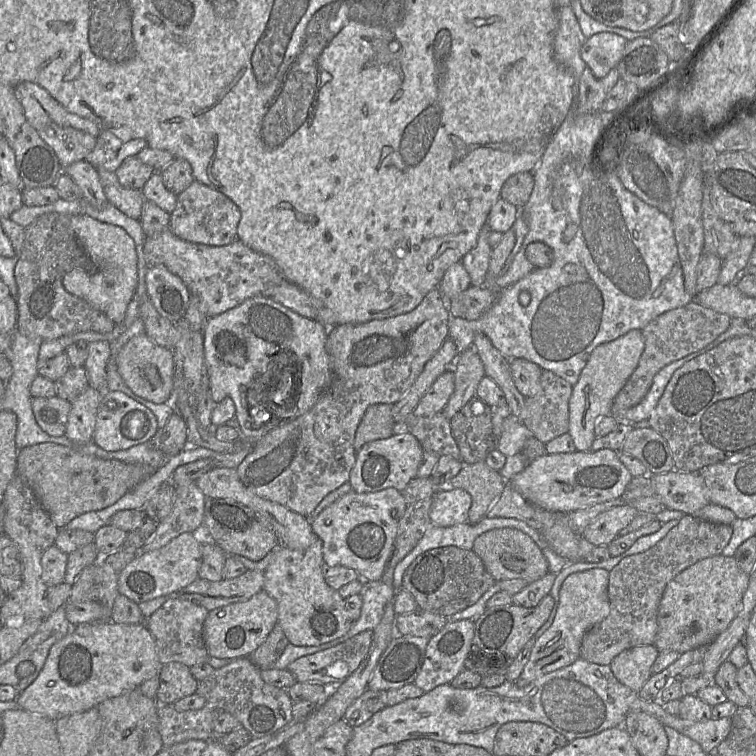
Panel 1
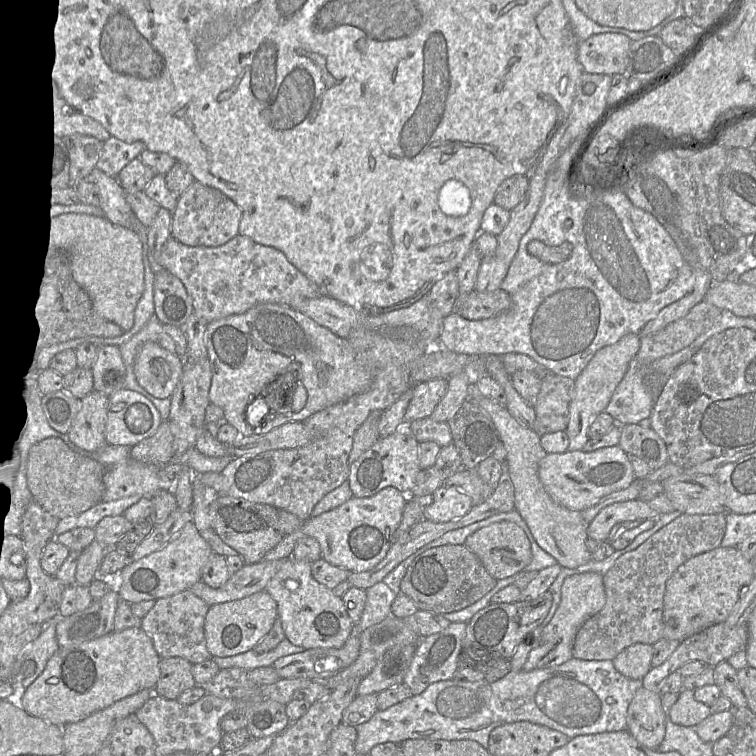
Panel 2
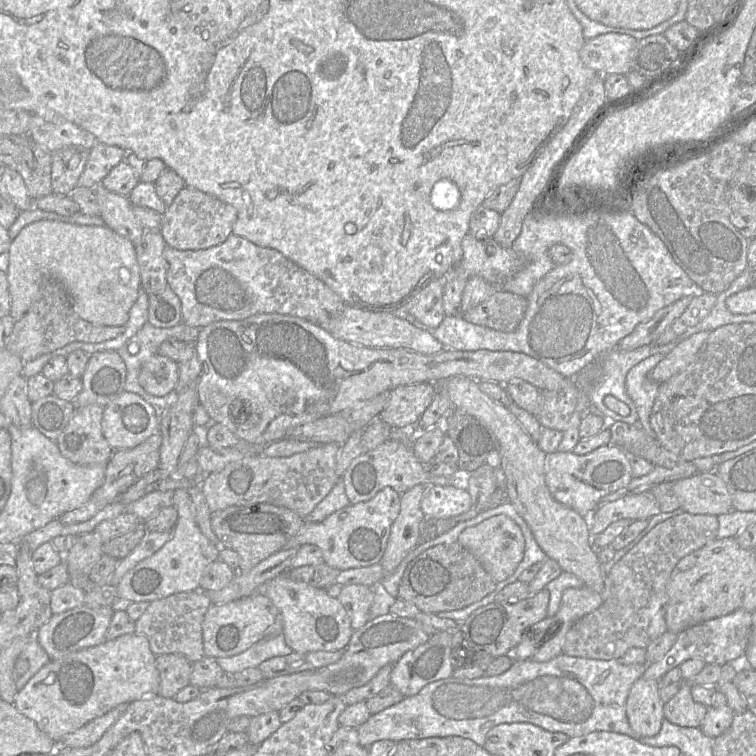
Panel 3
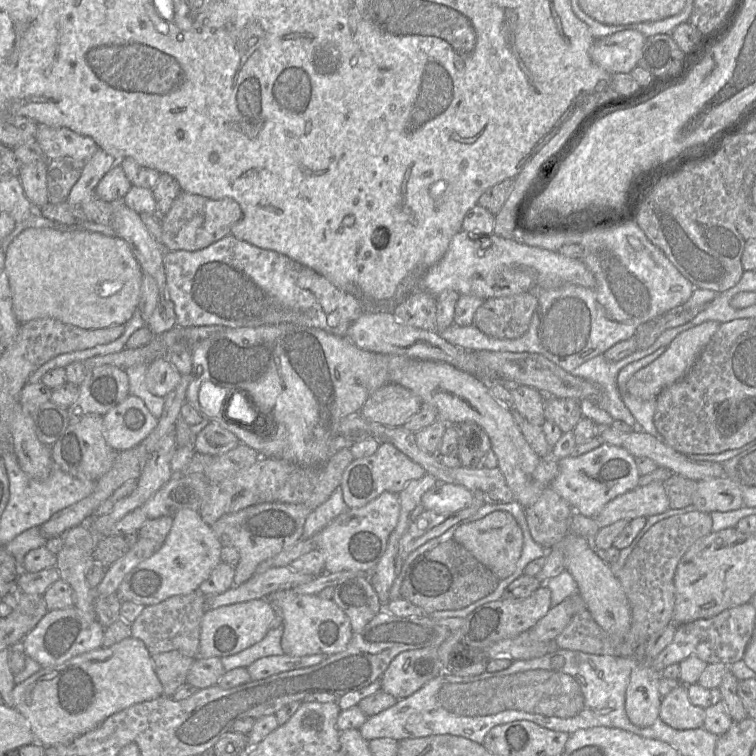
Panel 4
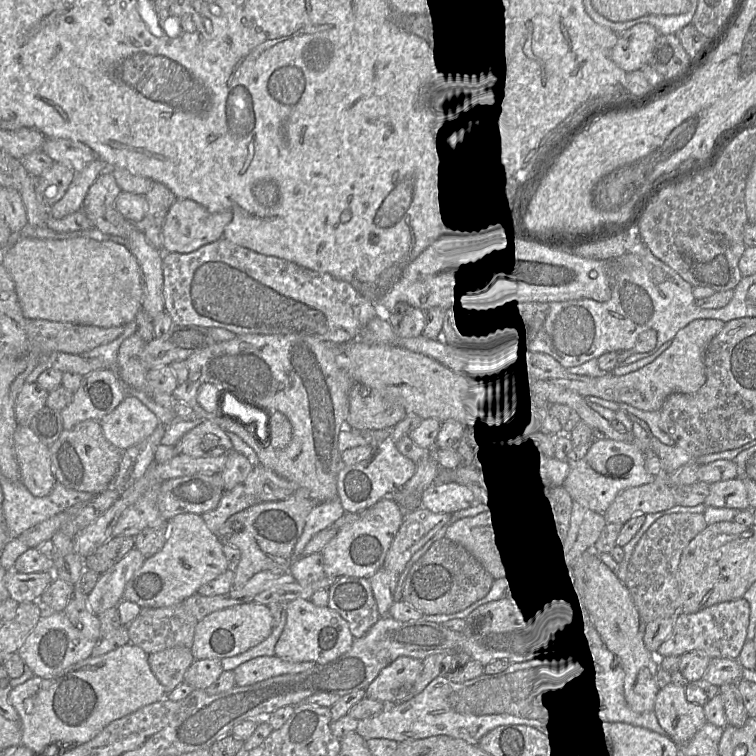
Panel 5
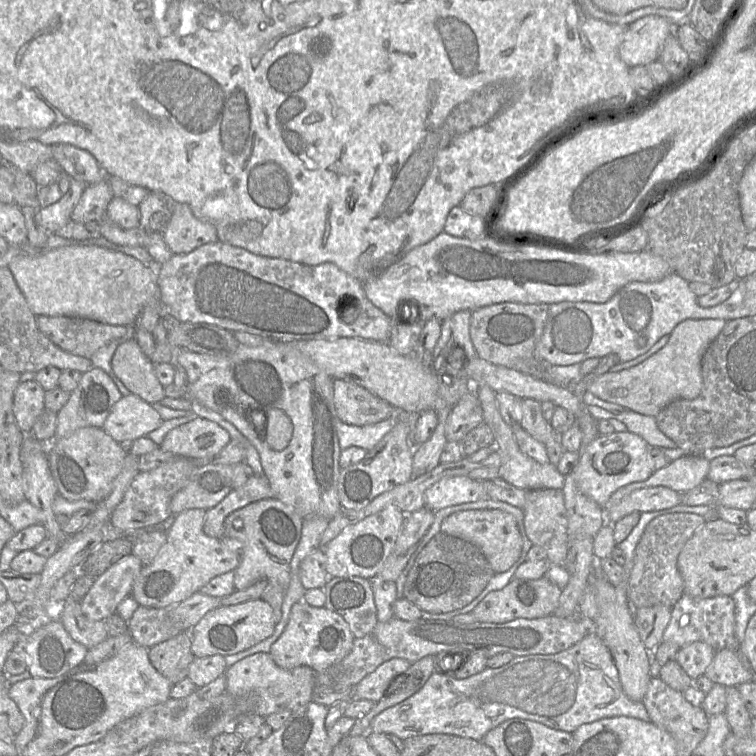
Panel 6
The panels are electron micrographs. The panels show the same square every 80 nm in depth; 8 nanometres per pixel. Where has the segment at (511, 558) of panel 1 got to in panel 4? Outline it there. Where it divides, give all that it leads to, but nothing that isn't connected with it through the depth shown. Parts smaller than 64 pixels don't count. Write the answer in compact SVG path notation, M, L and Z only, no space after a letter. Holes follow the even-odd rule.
M494 511L479 520L459 526L453 539L470 551L499 580L513 574L523 548L521 527L513 515L506 511Z

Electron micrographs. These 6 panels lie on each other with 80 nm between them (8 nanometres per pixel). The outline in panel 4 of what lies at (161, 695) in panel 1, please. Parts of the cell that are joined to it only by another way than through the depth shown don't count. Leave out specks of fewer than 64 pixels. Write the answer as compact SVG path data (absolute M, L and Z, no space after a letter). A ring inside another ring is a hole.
M172 650L152 656L155 672L164 689L164 696L172 697L187 683L187 674L195 658Z

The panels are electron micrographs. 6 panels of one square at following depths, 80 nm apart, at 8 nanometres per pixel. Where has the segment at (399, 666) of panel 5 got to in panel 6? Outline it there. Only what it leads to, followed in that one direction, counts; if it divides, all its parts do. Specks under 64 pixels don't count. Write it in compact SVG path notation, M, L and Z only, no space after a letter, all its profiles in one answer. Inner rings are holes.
M402 658L383 662L355 686L354 697L376 703L387 694L388 687L397 676L405 675L411 664Z

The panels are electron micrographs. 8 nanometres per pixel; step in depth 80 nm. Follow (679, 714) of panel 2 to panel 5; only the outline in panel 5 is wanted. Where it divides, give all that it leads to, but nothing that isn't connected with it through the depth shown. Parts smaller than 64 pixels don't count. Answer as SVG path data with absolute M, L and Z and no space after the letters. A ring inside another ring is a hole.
M670 683L660 688L652 711L678 747L687 744L707 723L703 706L689 702L681 684Z

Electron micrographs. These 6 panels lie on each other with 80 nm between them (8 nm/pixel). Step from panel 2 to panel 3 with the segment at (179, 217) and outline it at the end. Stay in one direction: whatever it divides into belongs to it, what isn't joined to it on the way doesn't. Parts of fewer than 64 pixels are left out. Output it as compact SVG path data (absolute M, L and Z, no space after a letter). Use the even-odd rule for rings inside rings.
M185 186L162 214L160 232L166 245L177 250L207 249L223 243L232 234L237 216L232 205Z

